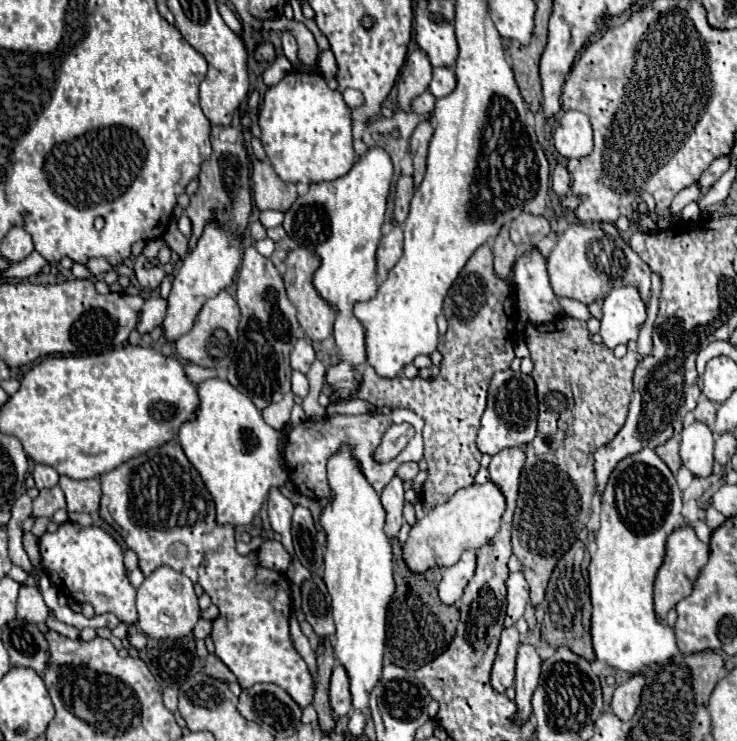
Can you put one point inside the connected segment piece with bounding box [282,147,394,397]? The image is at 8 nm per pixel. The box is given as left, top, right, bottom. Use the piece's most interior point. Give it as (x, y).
(340, 221)

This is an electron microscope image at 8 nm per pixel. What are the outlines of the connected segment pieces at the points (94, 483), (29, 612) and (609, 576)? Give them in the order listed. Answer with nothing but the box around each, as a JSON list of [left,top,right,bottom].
[[60,477,100,513],[18,585,50,623],[588,449,684,673]]

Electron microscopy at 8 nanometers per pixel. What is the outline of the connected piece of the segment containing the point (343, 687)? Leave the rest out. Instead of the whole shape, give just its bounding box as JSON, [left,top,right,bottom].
[330,663,352,717]

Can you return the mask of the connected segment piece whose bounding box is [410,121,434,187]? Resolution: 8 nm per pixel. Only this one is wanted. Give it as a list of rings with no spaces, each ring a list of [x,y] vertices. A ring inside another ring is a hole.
[[[422,121],[418,123],[416,131],[410,137],[410,151],[412,151],[412,159],[414,159],[414,187],[420,185],[424,173],[426,173],[426,157],[428,157],[428,143],[432,139],[432,125],[430,121]]]

